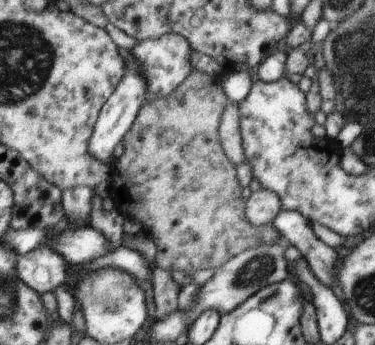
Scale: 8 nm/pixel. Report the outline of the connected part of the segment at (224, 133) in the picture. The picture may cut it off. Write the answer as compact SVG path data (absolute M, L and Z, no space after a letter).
M229 101L219 123L219 139L224 153L231 162L240 165L246 160L239 130L239 103Z

